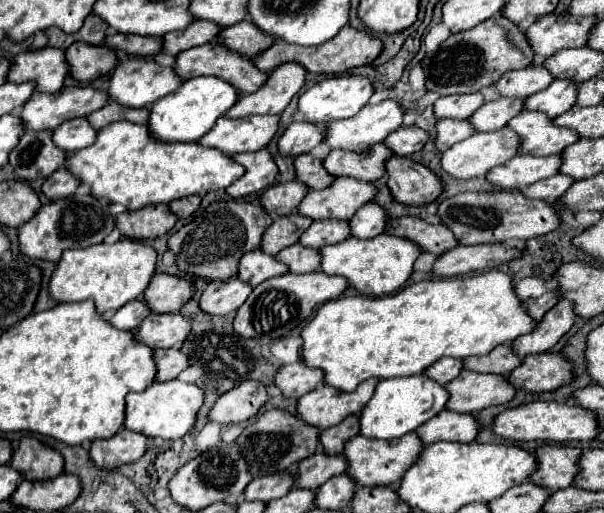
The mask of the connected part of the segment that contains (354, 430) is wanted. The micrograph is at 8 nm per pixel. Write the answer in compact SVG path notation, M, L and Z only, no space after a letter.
M348 416L340 424L336 424L336 426L328 428L328 430L322 430L320 432L322 450L328 452L330 456L342 454L344 442L350 440L352 436L356 436L356 434L358 434L358 416Z

